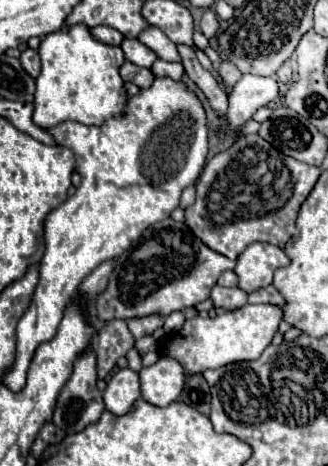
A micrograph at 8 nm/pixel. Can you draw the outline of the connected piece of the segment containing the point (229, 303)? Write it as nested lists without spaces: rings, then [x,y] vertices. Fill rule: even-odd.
[[[215,285],[213,291],[211,291],[211,299],[215,303],[215,307],[221,307],[221,309],[239,309],[243,305],[247,305],[247,293],[241,291],[239,287],[219,287]]]

